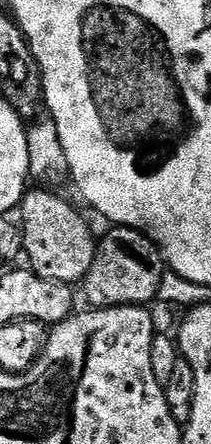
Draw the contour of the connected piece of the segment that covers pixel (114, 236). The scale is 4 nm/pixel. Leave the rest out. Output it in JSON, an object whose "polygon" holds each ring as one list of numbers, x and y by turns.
{"polygon":[[112,226,95,244,95,256,89,273,81,281,83,295,92,308,142,307,159,298,159,286,165,270,163,256,146,235,132,227]]}

